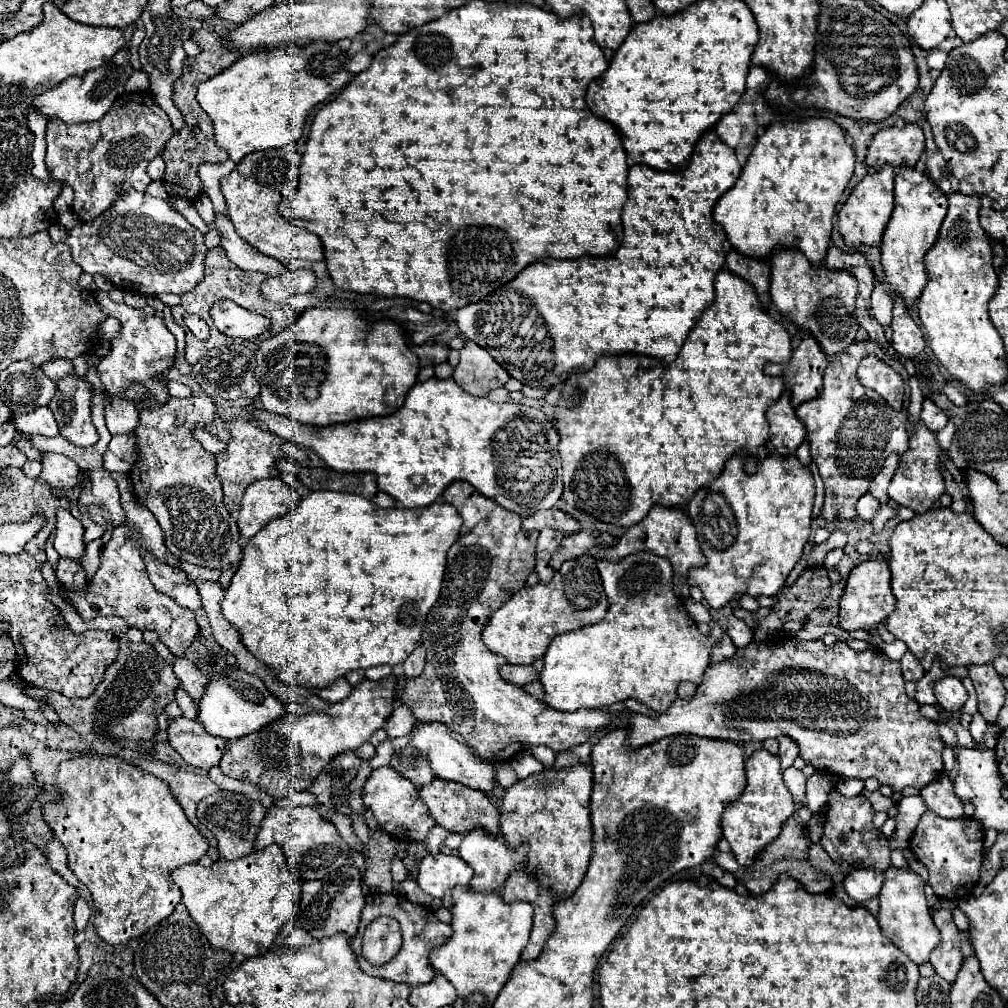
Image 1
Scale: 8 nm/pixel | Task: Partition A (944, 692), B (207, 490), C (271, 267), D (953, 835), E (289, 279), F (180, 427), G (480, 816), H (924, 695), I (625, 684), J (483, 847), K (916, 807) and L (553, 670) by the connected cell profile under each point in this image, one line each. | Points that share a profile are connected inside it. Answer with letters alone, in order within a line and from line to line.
A
B F
C
D
E
G
H
I L
J
K

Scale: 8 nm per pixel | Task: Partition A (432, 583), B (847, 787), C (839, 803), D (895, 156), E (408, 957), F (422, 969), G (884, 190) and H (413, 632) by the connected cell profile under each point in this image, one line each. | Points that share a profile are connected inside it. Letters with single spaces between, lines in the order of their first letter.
A H
B
C
D
E F
G

